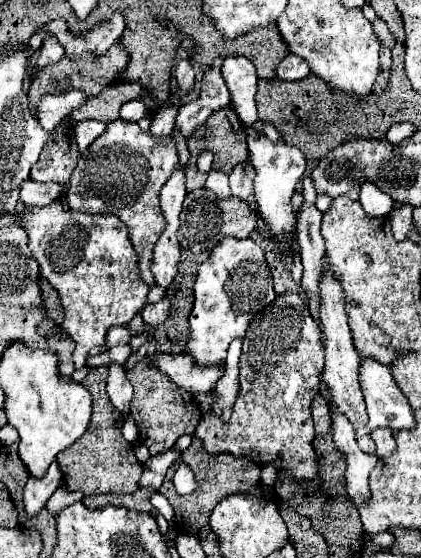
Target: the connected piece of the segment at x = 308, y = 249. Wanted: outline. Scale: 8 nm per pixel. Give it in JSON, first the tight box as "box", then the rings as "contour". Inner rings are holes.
{"box":[297,203,325,321],"contour":[[[303,203],[301,217],[297,223],[297,239],[301,245],[301,259],[303,259],[303,277],[301,289],[307,293],[311,317],[319,321],[319,285],[323,275],[323,255],[325,245],[321,237],[321,213],[315,205]]]}

